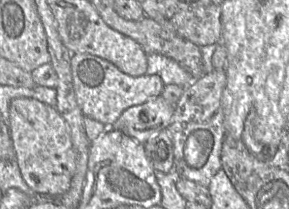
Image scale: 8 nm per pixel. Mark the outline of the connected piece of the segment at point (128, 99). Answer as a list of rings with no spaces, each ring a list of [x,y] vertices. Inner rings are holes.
[[[72,54],[70,61],[75,97],[80,109],[84,116],[106,127],[112,127],[126,109],[161,96],[165,86],[158,75],[133,77],[123,73],[111,62],[91,54]]]

